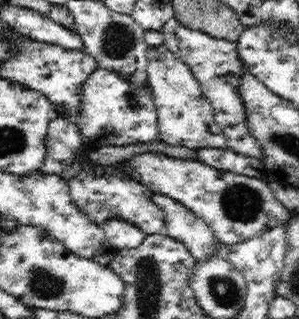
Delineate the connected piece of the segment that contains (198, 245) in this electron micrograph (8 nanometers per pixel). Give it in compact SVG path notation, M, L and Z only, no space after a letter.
M149 191L149 195L152 202L164 212L165 227L162 233L172 239L182 241L196 262L202 261L210 254L219 253L216 251L216 243L220 241L212 232L212 228L193 211L171 197L153 191Z

